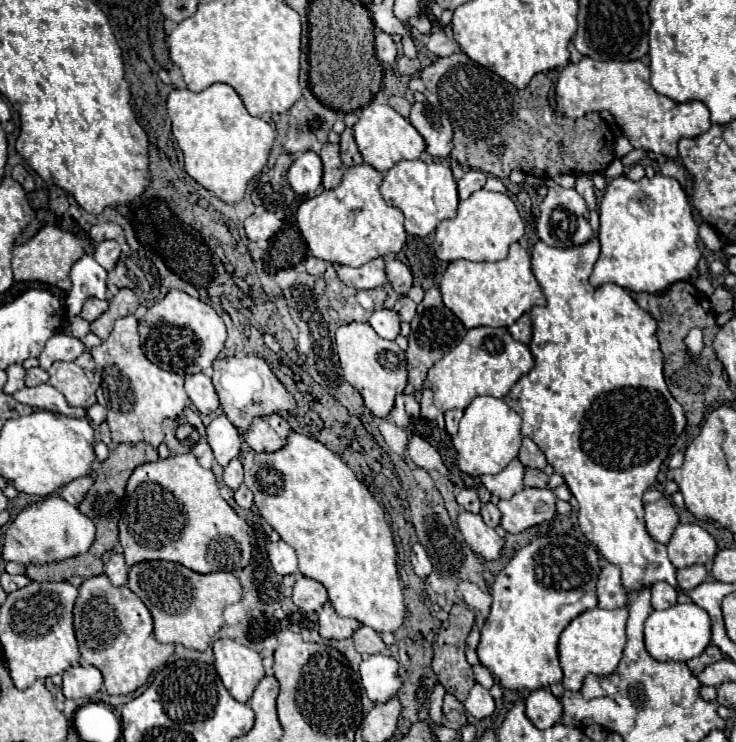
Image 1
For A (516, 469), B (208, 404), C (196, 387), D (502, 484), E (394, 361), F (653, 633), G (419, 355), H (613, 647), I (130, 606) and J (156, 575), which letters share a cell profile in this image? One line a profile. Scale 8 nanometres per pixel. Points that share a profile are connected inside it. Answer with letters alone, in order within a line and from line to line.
A D
B C
E
F
G
H
I
J

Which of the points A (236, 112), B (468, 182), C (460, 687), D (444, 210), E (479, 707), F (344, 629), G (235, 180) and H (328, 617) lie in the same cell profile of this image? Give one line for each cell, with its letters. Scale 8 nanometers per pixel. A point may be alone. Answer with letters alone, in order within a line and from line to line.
A G
B
C
D
E
F H

